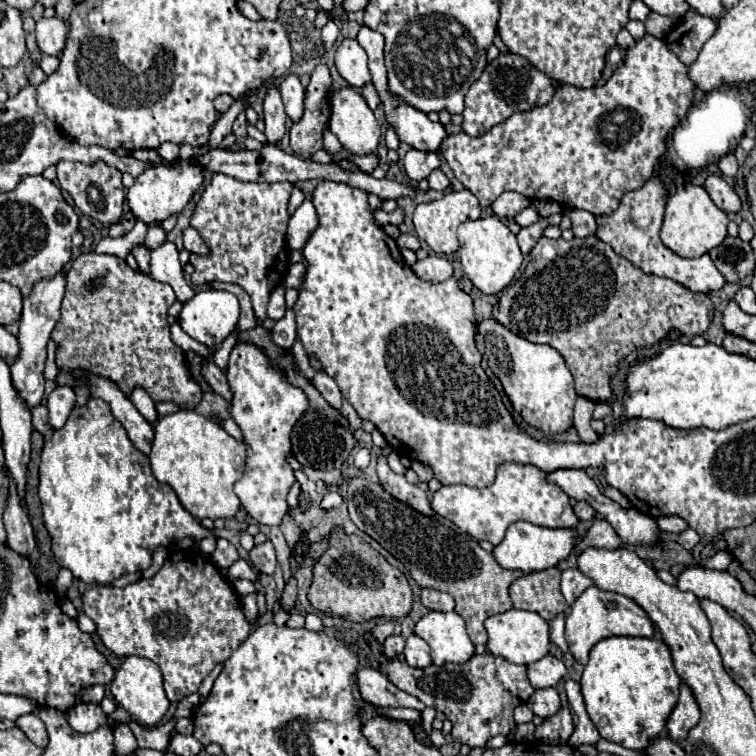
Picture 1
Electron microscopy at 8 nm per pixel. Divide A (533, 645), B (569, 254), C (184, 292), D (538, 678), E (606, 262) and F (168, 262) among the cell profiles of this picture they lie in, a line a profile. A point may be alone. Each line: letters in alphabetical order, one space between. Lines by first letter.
A
B E
C F
D

